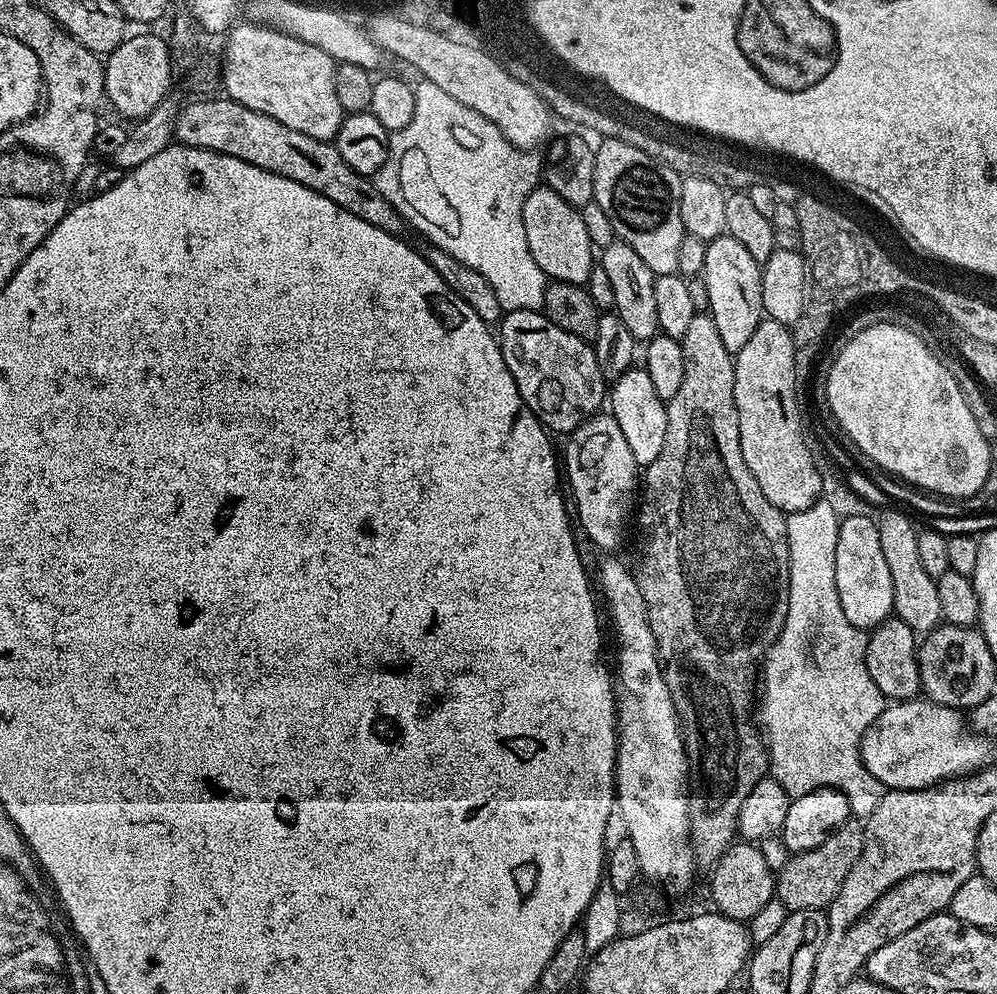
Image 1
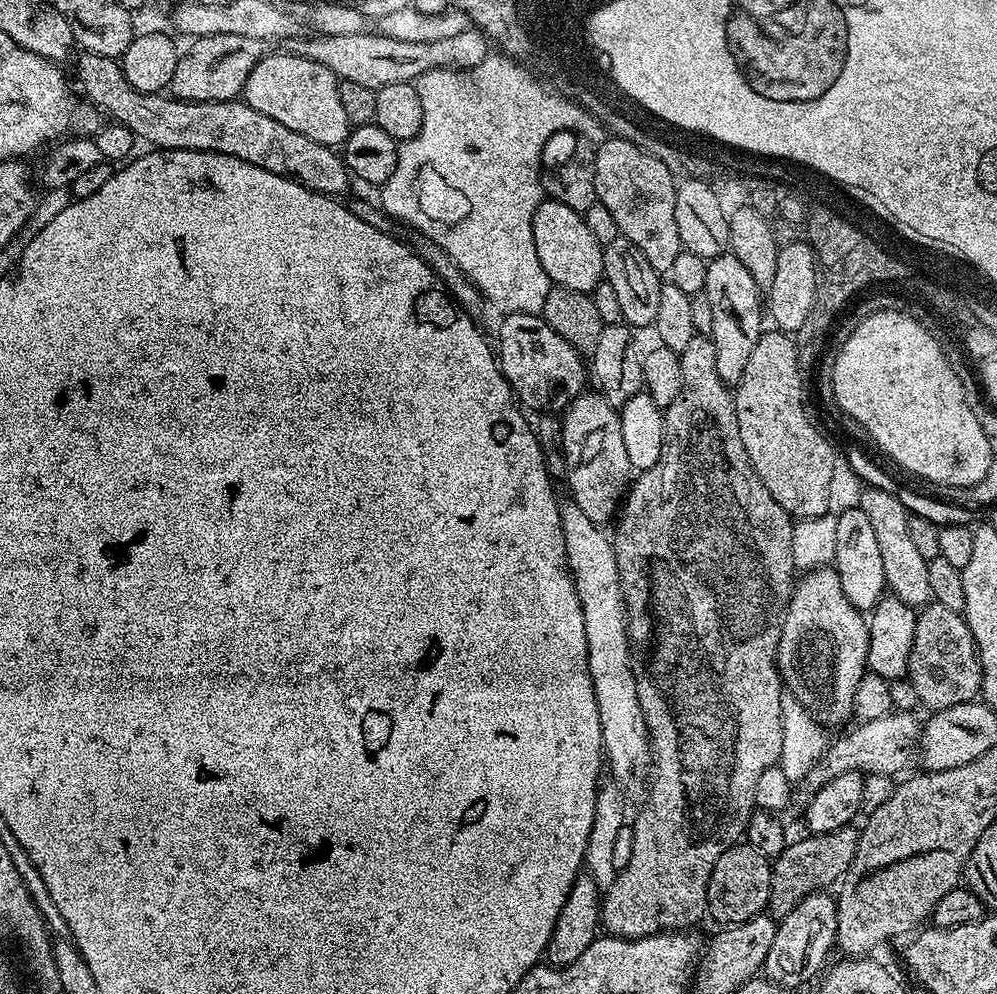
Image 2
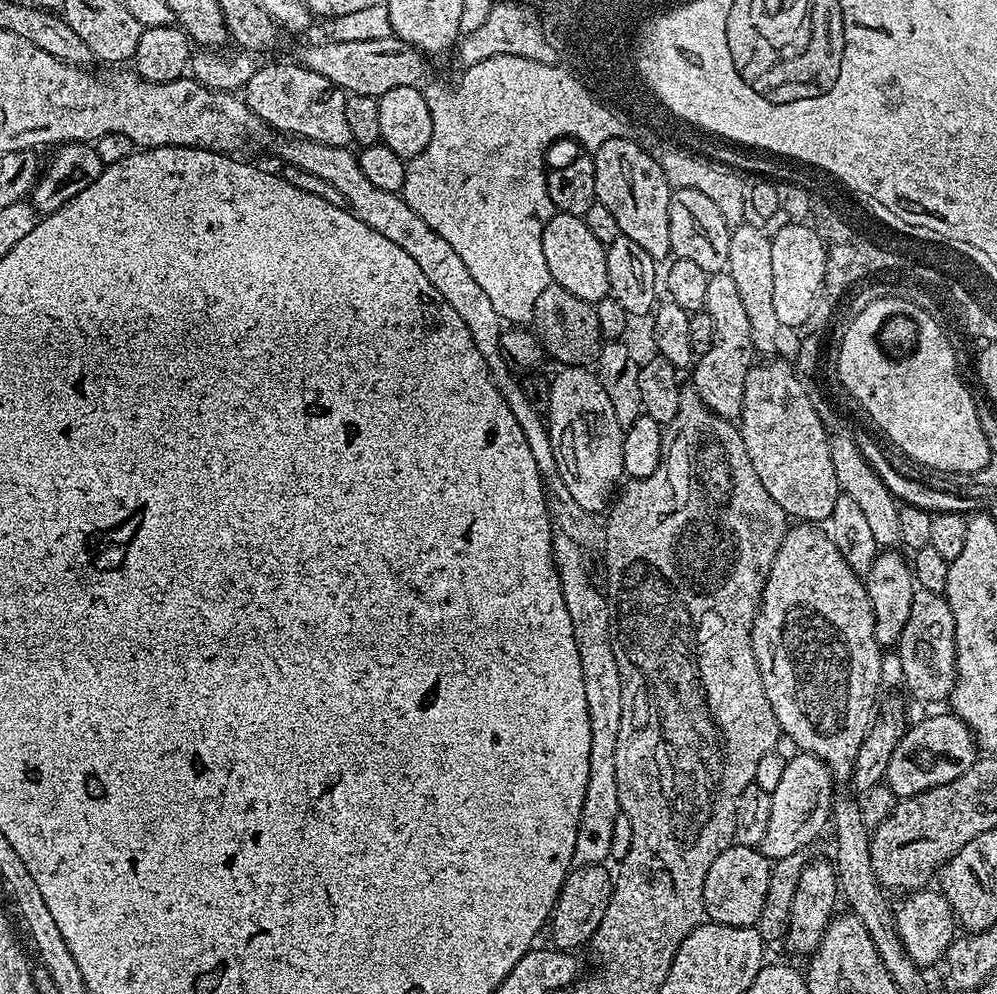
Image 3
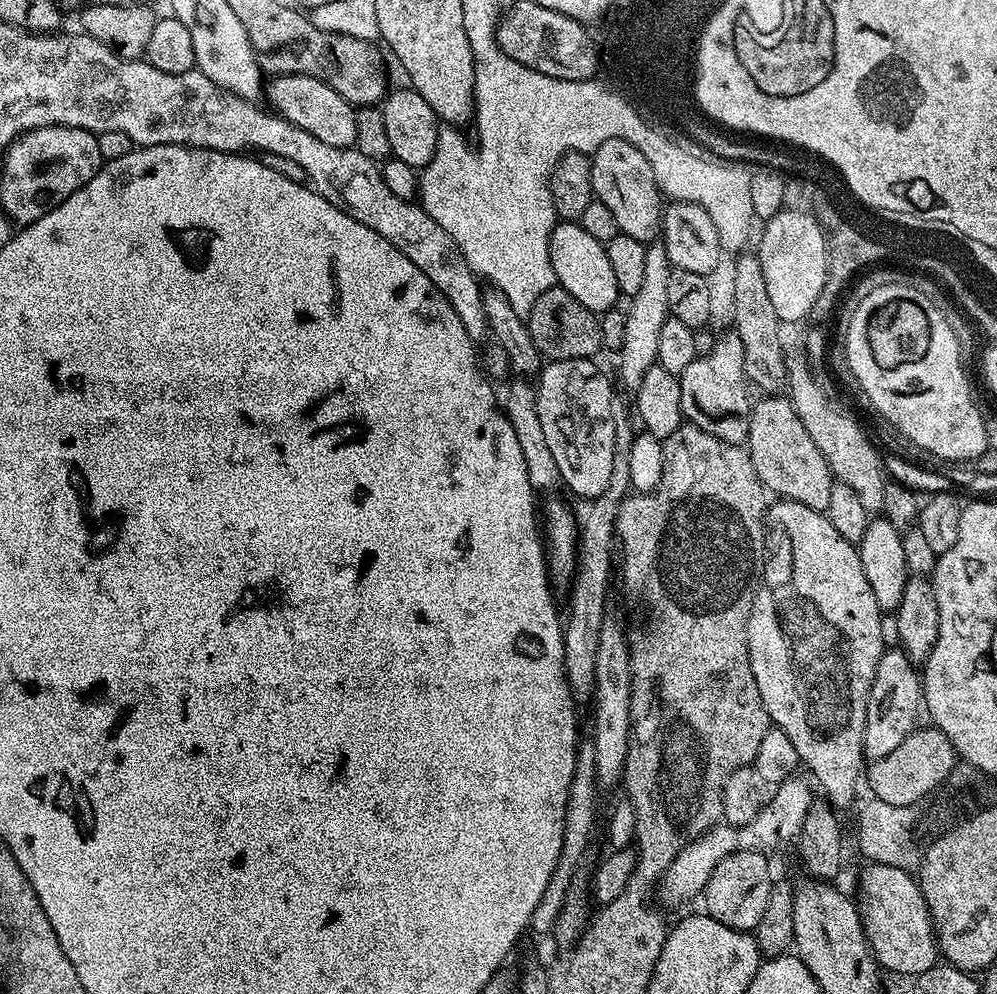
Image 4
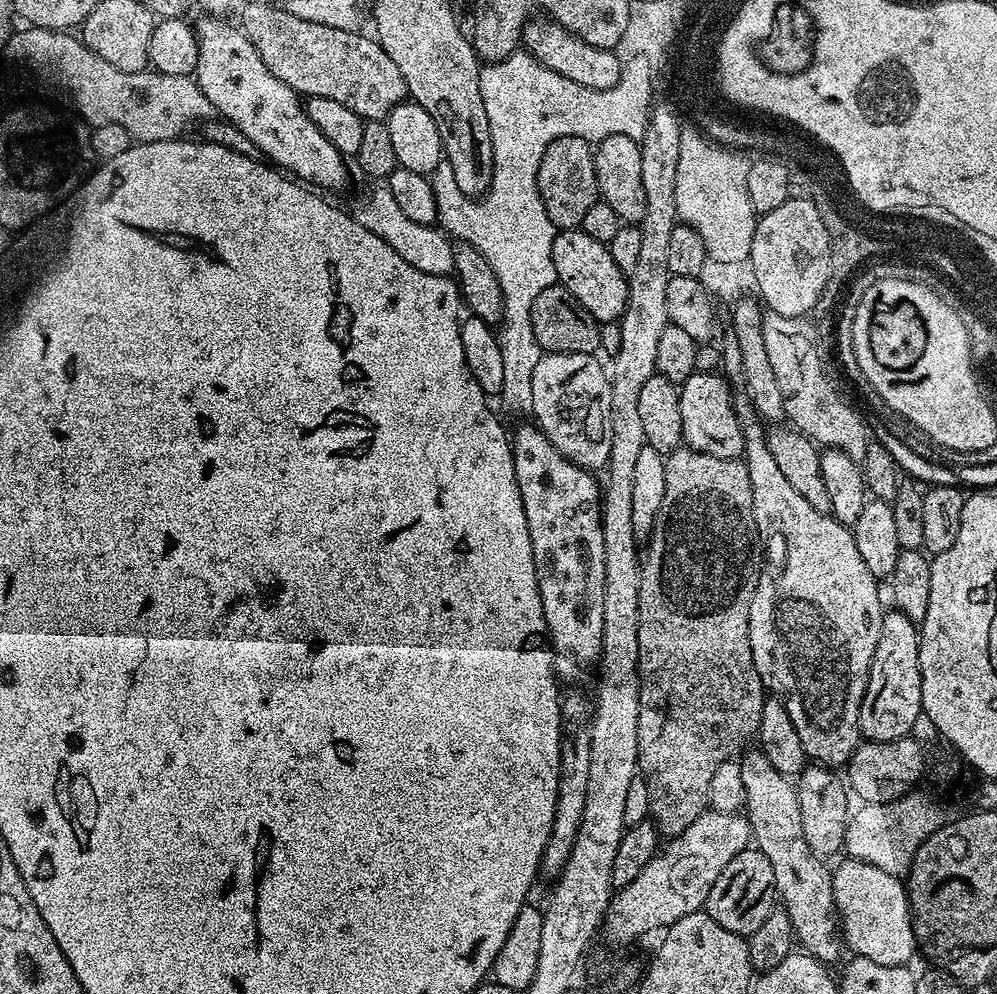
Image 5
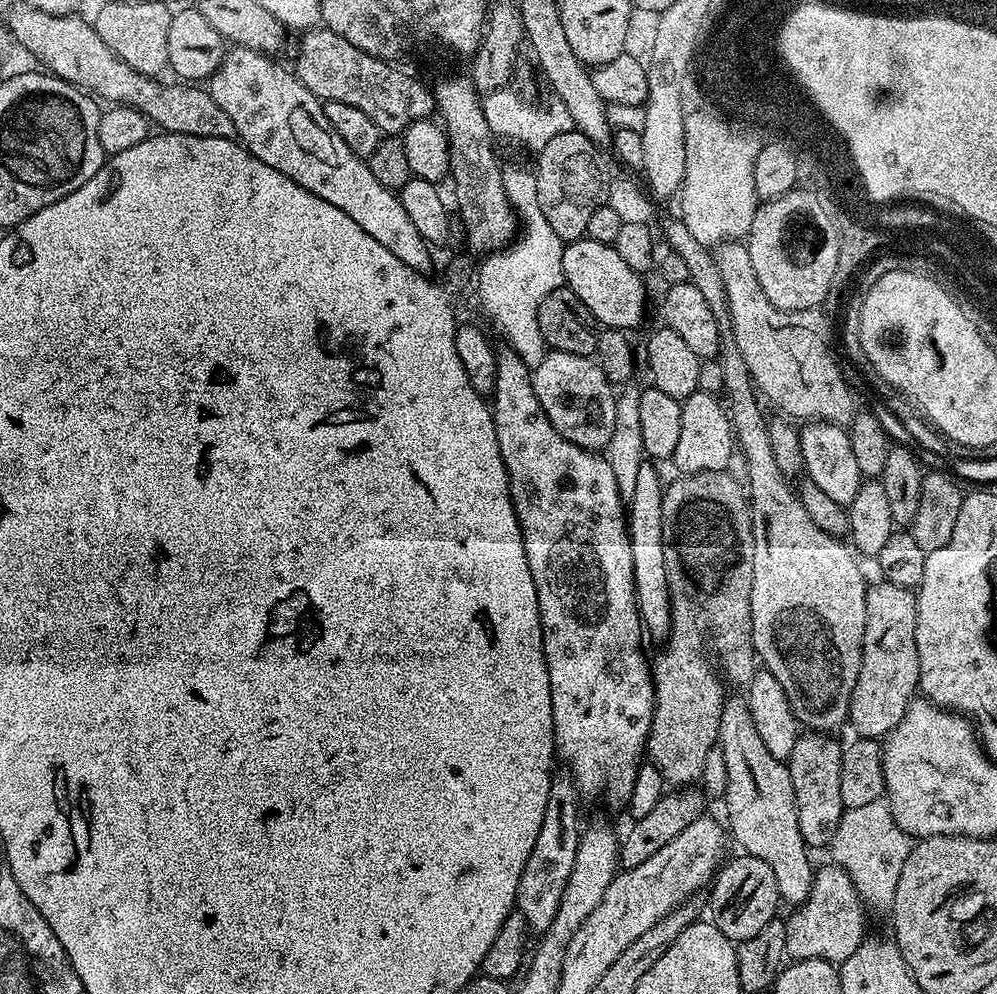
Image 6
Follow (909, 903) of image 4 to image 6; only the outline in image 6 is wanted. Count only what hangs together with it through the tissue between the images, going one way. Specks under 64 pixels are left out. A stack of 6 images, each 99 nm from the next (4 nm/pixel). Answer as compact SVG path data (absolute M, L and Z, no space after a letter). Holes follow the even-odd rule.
M835 862L827 863L815 869L810 894L804 903L793 911L796 913L790 918L787 917L786 946L788 956L792 960L825 960L839 966L846 962L846 958L850 958L850 954L854 954L854 950L858 950L858 946L866 938L864 932L866 905L861 900L850 874L846 874L846 870L842 870Z

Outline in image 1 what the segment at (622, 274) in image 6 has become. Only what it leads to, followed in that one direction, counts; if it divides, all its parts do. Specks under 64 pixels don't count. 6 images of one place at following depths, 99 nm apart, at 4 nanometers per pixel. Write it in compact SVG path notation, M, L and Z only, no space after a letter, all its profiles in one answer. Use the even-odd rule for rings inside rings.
M537 186L522 206L522 226L526 226L530 254L534 254L534 262L538 262L549 281L587 285L594 266L594 246L590 242L590 234L586 234L583 215L572 208L570 202L558 198L558 194L546 186Z

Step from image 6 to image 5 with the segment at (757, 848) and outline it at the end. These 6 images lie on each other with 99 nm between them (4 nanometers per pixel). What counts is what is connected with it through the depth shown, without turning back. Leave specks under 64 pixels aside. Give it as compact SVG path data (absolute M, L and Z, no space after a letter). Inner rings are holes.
M747 752L739 757L738 763L745 788L742 808L752 827L755 847L766 854L766 862L770 862L774 870L776 895L790 918L799 947L815 960L829 966L835 965L840 948L842 952L842 937L832 890L832 874L829 865L824 865L827 863L816 856L814 850L810 850L802 834L802 810L798 810L796 785L770 766L770 758L766 758L764 752Z

